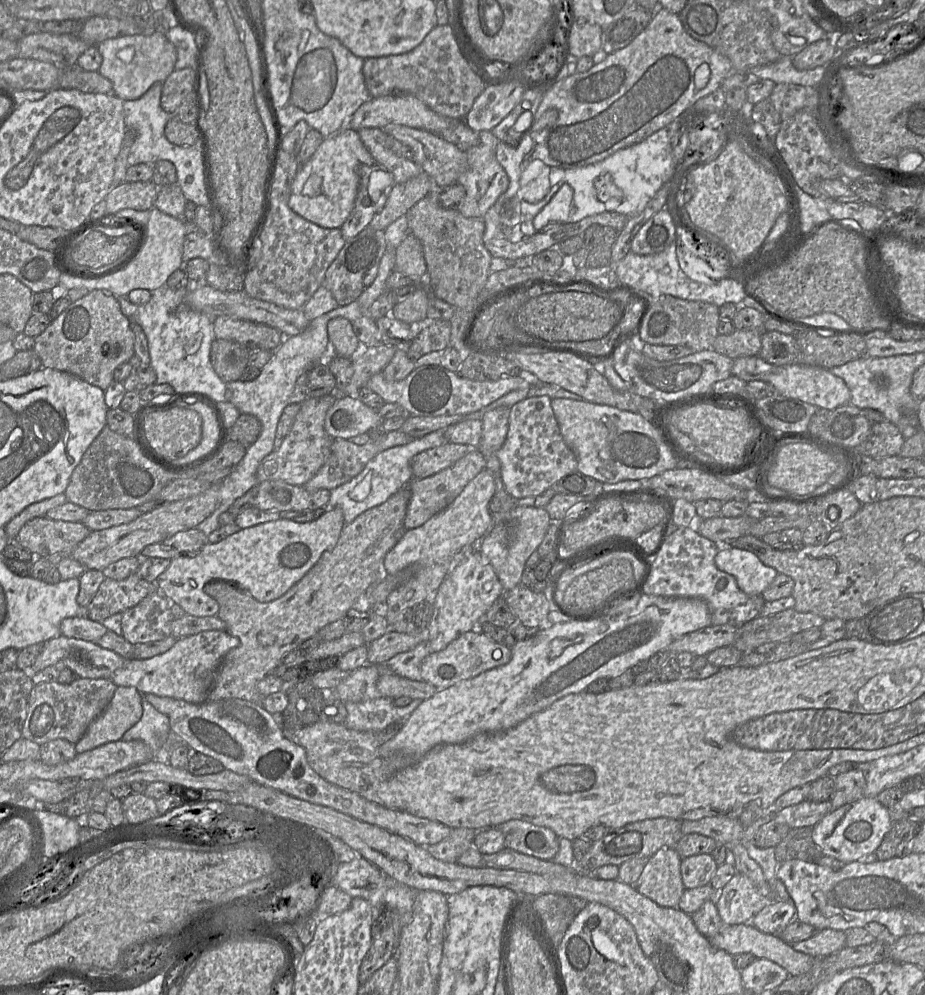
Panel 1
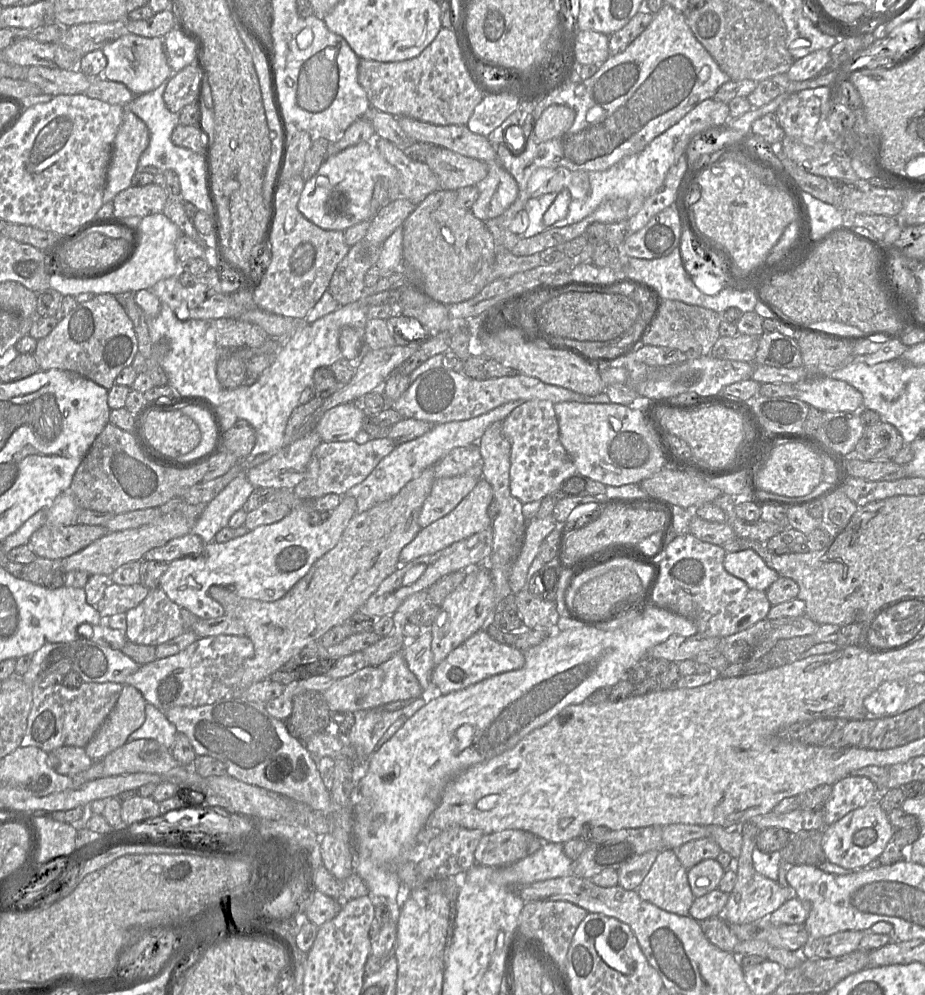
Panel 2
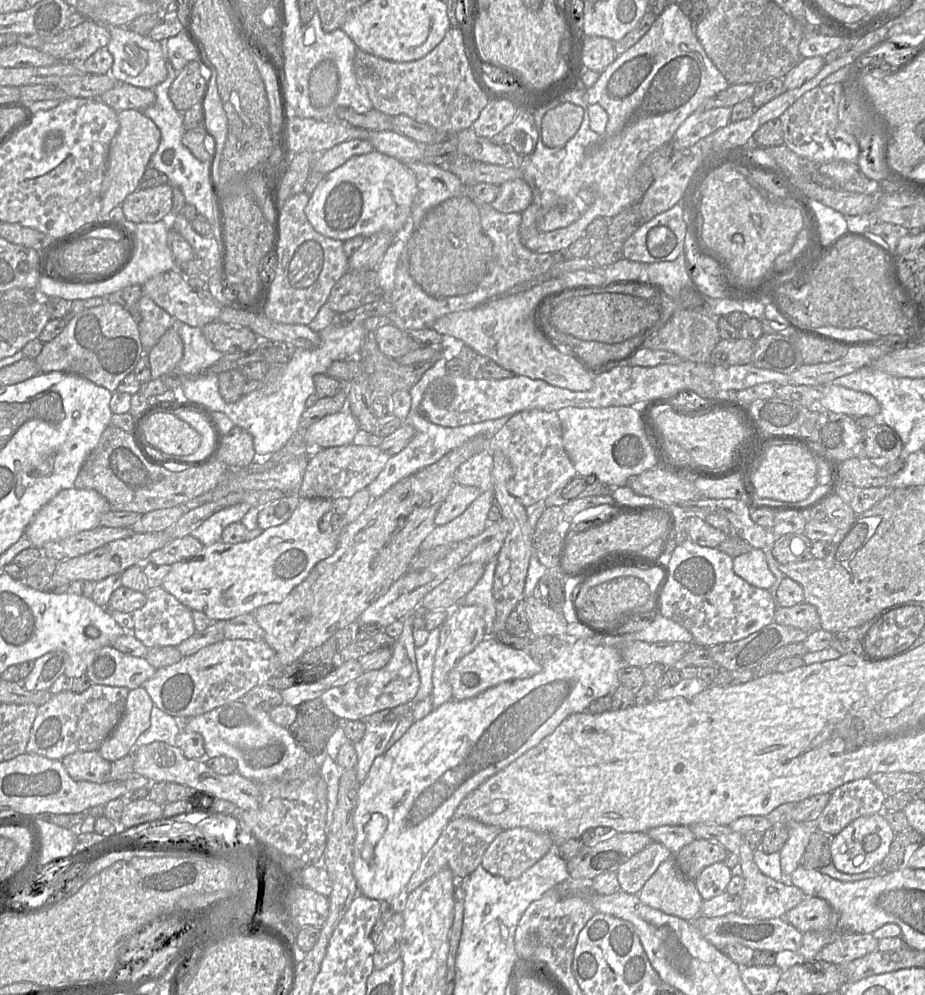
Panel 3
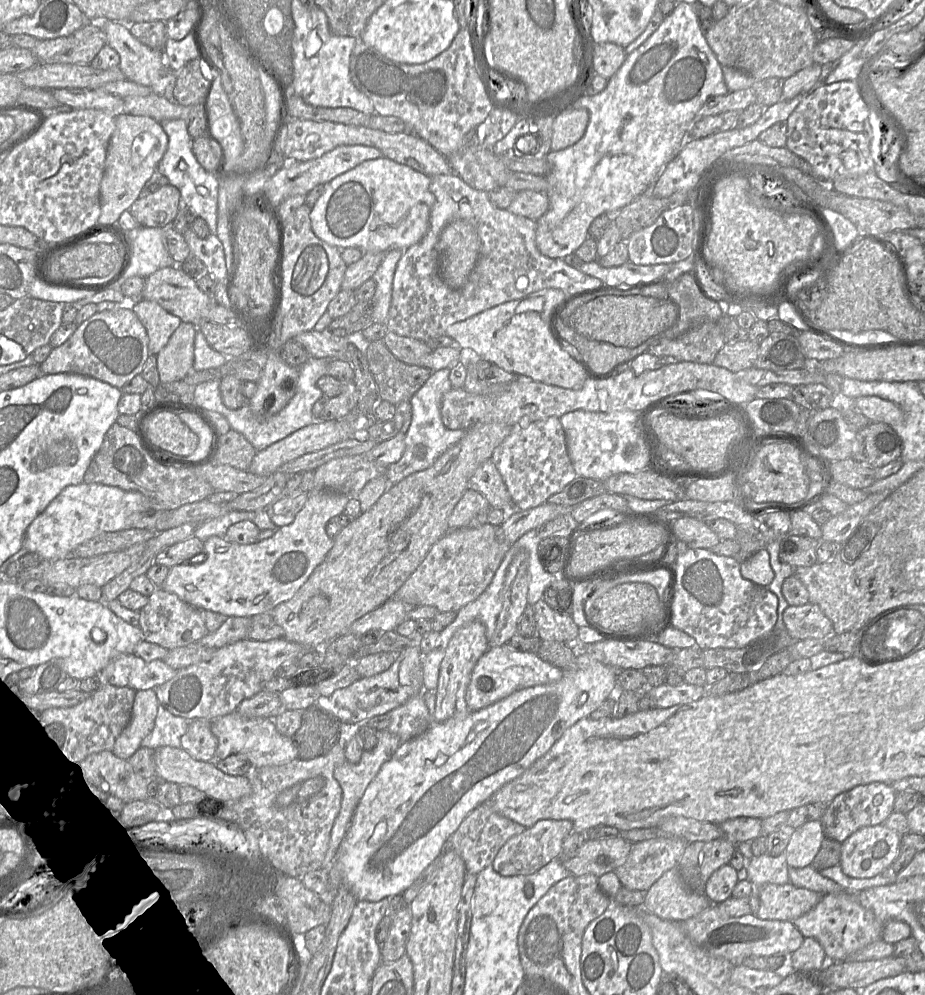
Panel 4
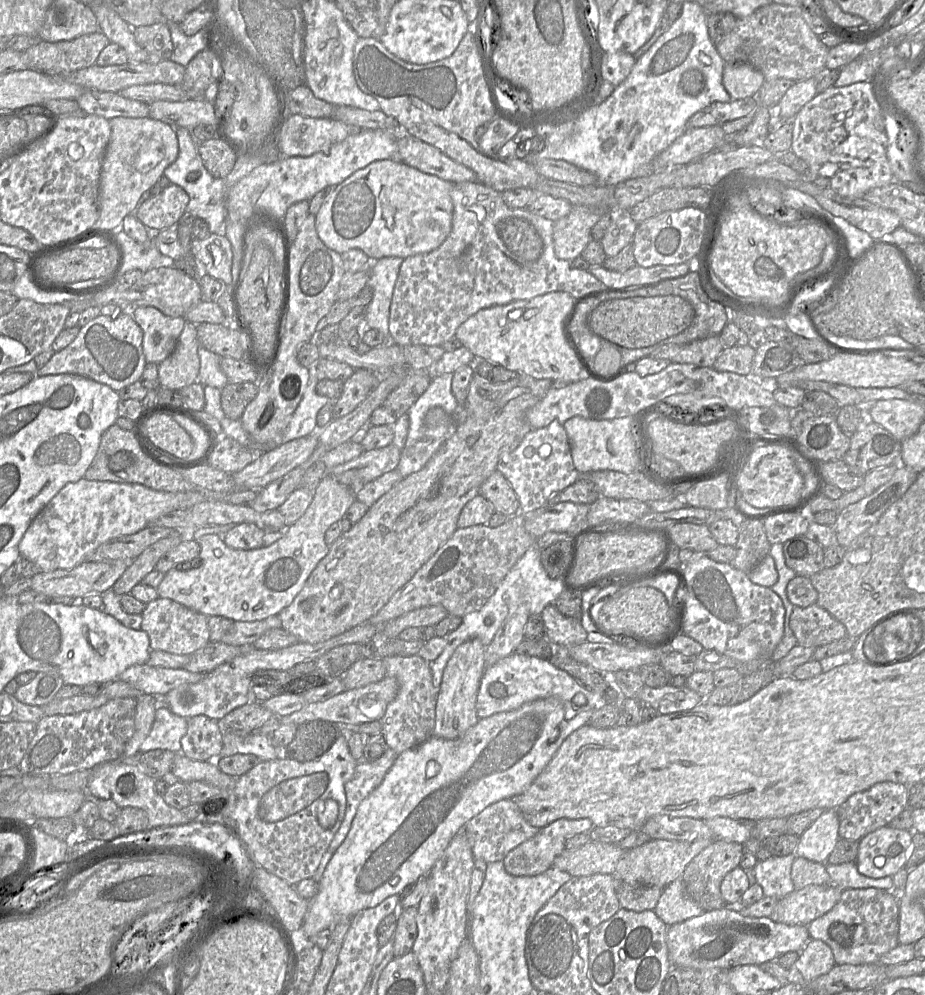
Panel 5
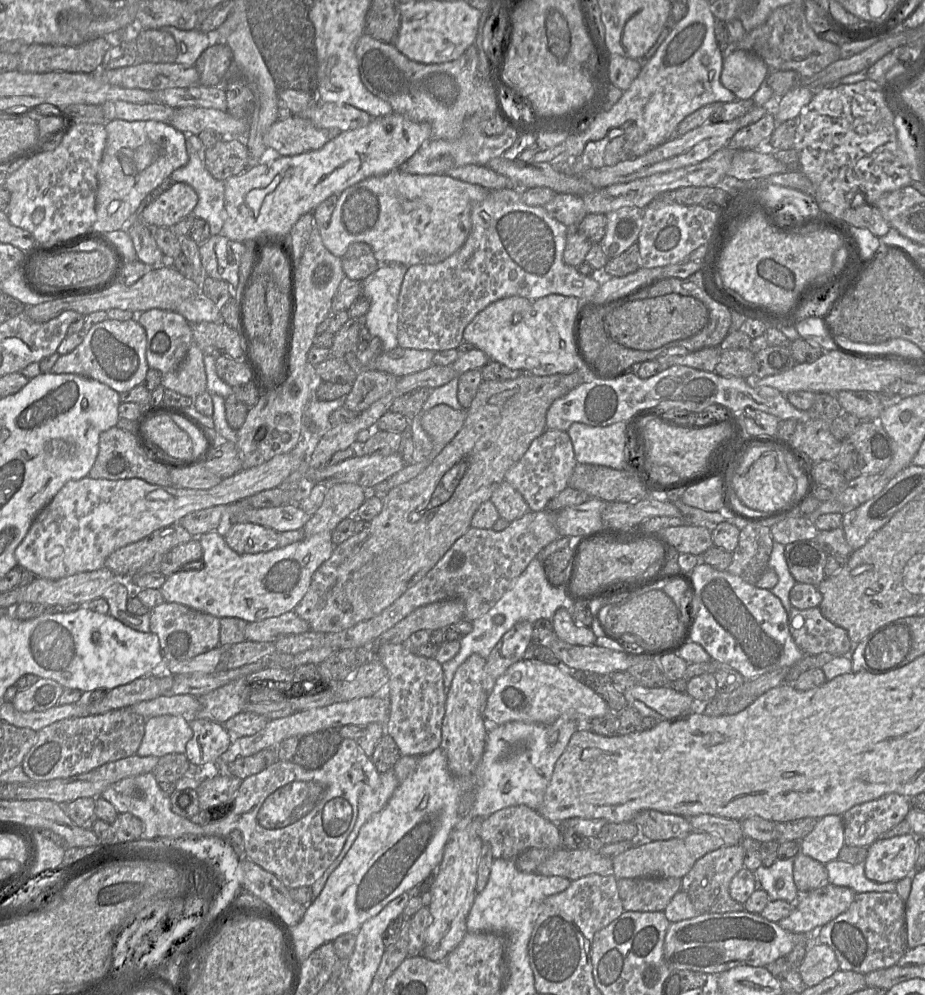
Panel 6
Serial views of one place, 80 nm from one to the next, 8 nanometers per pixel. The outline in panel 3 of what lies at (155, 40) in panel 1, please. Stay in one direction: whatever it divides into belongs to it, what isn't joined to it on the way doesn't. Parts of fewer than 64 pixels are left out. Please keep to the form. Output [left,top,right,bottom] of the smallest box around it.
[107,26,168,89]

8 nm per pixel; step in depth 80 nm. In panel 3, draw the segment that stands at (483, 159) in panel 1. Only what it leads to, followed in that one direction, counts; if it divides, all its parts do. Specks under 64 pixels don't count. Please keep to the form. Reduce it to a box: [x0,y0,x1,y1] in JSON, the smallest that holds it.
[491,179,533,214]

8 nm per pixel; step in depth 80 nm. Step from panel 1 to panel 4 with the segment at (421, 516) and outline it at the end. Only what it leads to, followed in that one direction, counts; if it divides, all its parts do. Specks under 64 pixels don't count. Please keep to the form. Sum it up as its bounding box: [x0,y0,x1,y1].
[448,489,491,530]

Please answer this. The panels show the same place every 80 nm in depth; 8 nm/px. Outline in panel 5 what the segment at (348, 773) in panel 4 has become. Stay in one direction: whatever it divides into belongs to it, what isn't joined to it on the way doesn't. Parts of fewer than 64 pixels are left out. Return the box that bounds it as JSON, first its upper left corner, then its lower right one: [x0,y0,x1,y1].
[312,748,396,882]

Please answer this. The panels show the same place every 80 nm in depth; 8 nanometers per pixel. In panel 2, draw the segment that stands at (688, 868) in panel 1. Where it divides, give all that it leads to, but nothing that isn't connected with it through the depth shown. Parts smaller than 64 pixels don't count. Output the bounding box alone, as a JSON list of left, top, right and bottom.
[687,859,725,898]

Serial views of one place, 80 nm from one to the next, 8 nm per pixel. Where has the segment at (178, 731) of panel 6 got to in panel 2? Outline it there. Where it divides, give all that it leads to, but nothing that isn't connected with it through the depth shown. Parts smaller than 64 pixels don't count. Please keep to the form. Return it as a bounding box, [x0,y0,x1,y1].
[128,702,178,749]

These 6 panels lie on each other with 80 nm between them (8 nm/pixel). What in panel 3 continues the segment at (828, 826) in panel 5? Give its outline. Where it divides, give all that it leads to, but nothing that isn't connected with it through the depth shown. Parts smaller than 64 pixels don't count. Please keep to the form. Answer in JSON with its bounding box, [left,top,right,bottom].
[780,823,812,885]

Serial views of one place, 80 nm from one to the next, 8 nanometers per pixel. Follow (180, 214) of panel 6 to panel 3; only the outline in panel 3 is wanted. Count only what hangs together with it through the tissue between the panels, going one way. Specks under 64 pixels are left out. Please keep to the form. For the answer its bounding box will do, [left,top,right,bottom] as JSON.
[121,183,173,223]

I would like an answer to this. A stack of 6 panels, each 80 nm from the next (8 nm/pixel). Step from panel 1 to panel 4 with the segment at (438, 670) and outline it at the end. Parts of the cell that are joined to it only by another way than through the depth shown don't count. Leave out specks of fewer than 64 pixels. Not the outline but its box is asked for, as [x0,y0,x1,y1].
[466,646,563,711]

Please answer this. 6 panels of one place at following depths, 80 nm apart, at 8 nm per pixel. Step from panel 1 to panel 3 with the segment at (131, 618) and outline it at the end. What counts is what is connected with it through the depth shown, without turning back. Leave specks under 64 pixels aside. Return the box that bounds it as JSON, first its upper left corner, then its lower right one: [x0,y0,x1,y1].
[131,587,196,648]

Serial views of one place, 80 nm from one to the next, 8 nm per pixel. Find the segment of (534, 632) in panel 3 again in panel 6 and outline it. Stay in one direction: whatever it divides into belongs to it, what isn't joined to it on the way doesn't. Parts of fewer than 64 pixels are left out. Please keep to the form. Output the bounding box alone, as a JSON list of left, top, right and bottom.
[552,607,597,646]

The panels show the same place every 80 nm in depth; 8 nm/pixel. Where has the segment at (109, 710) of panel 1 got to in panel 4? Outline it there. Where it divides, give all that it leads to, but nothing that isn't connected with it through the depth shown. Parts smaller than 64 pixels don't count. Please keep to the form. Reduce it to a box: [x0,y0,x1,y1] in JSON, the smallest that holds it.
[112,689,158,760]

